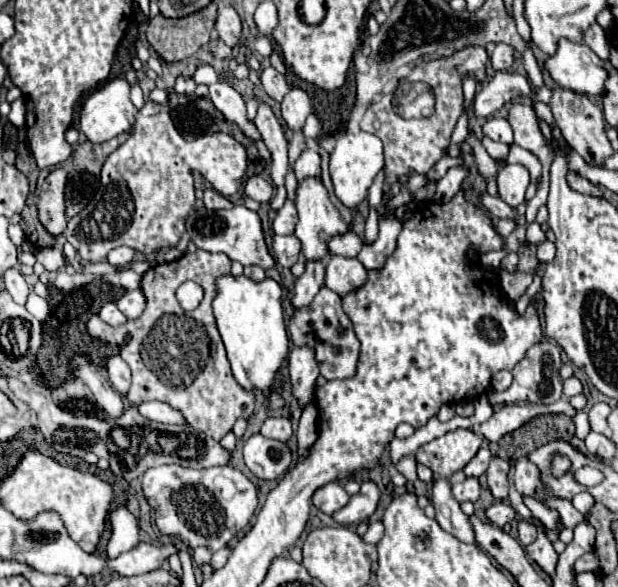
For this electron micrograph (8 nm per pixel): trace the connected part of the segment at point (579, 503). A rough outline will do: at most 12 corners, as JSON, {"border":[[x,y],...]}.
{"border":[[577,493],[571,503],[577,511],[587,513],[593,507],[589,493]]}

